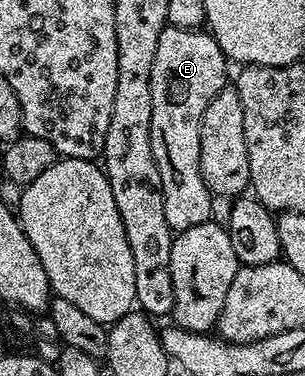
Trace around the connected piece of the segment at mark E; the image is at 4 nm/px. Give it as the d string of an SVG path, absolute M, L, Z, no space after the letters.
M166 26L158 38L158 50L154 54L154 66L150 70L150 98L152 117L150 118L150 146L154 150L154 162L162 178L162 194L166 206L166 222L173 233L190 230L190 226L202 226L213 219L212 191L206 186L200 169L200 135L202 134L202 114L206 106L226 86L224 75L229 65L224 51L212 37L212 33L199 28L174 28Z

